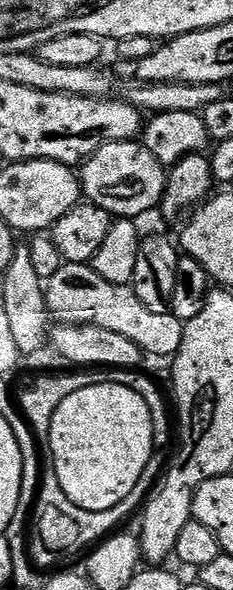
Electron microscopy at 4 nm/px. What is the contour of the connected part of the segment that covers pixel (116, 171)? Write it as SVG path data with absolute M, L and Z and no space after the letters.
M138 140L108 141L102 145L92 157L81 165L81 193L90 204L101 207L115 219L139 219L142 213L150 209L158 210L163 200L163 192L167 189L168 170Z

